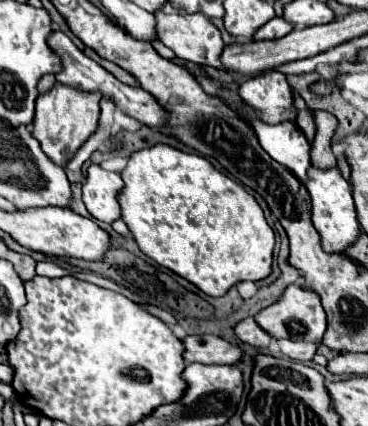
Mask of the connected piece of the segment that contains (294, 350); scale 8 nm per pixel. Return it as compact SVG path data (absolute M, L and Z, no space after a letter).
M281 340L279 342L279 346L287 358L301 360L301 362L311 360L315 356L319 344L321 342L293 342L293 340Z

